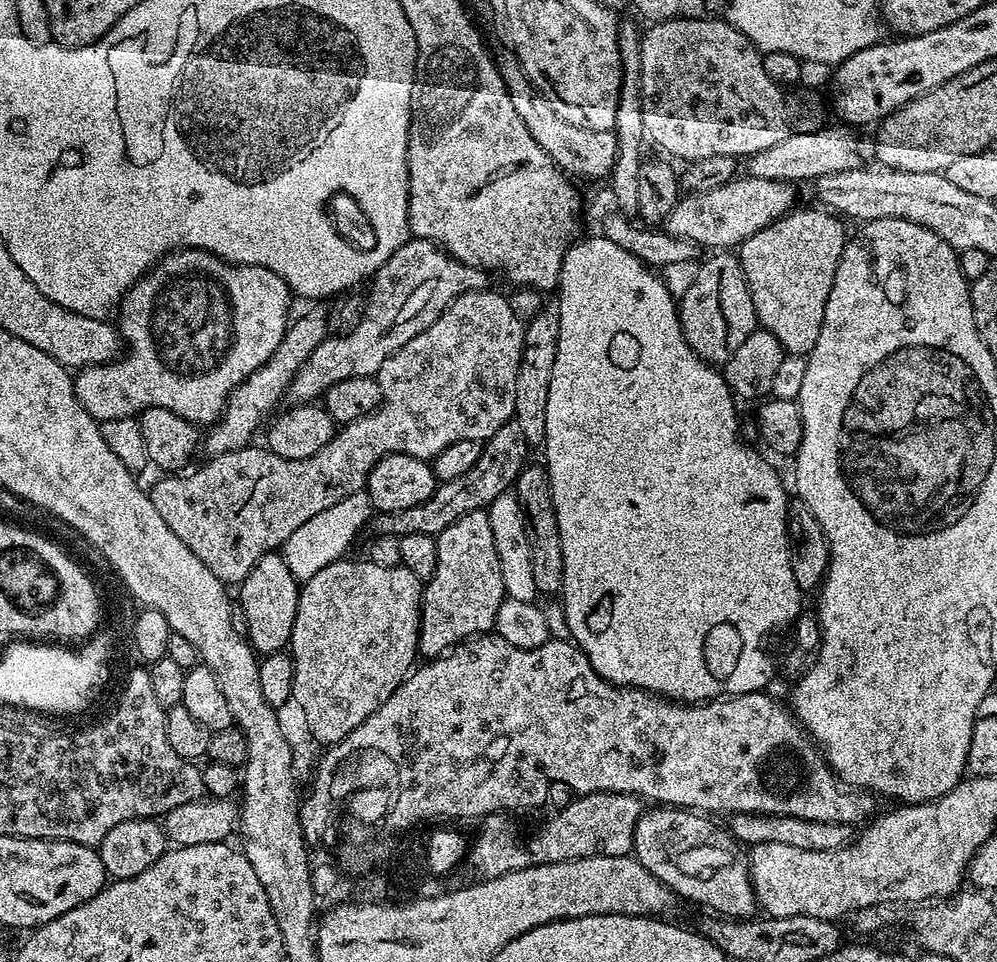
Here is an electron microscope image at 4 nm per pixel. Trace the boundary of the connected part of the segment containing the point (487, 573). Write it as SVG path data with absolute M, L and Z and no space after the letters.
M487 511L471 512L458 518L458 522L446 526L446 530L440 532L436 537L436 545L438 566L422 588L418 652L424 658L443 656L449 648L456 647L464 640L491 633L496 626L498 606L502 606L506 598L502 586L502 566L498 558L498 550L494 550L494 530L490 526Z

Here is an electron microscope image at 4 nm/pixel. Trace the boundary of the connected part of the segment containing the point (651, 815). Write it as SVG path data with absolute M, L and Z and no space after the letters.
M649 807L638 818L632 852L638 863L646 866L646 870L681 901L693 900L704 910L729 918L755 917L758 905L748 870L748 856L740 853L741 845L712 820L715 819L686 808Z

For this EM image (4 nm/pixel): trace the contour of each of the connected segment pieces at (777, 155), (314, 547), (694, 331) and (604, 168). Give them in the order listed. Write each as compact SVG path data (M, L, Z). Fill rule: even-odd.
M823 126L816 132L793 134L774 146L767 147L747 157L747 175L754 178L770 178L771 180L805 180L811 182L822 174L838 174L844 170L861 167L860 144L851 127L839 126L830 128Z
M361 490L342 498L342 502L334 502L330 510L322 510L322 514L314 514L310 522L305 522L303 526L298 526L294 534L284 544L282 555L286 566L290 566L290 574L298 582L303 582L314 578L318 570L330 566L334 561L341 559L344 552L356 540L356 535L360 532L363 524L367 525L374 515L374 509L367 491Z
M718 252L711 256L714 257L700 264L696 281L680 297L678 307L687 344L699 357L718 366L756 331L759 320L739 257L730 252Z
M505 50L495 53L494 59L502 82L508 88L510 103L514 105L518 118L522 118L526 130L530 130L530 138L534 138L534 142L538 142L538 146L542 146L542 150L550 154L552 161L573 177L580 175L607 177L615 166L615 135L612 132L586 130L582 126L574 126L574 122L566 122L566 118L555 112L554 106L550 106L550 102L546 102L544 95L532 85L526 70L522 70L515 52Z

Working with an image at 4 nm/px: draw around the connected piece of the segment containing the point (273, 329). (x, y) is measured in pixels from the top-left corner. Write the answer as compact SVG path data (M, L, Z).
M187 246L177 248L163 256L140 277L132 283L131 288L120 301L118 309L118 331L121 341L126 345L126 354L112 361L111 364L95 364L89 368L81 368L75 373L74 383L76 397L97 422L113 420L114 418L139 417L140 413L148 408L165 408L174 410L182 418L186 418L191 424L197 426L211 426L219 420L224 412L228 396L240 385L243 380L250 378L258 366L262 366L274 350L278 350L278 344L282 342L284 332L290 323L288 307L294 301L293 293L288 291L288 284L278 274L274 274L269 268L263 268L257 264L230 264L221 256L215 256L213 252L207 252L204 248L189 248Z

